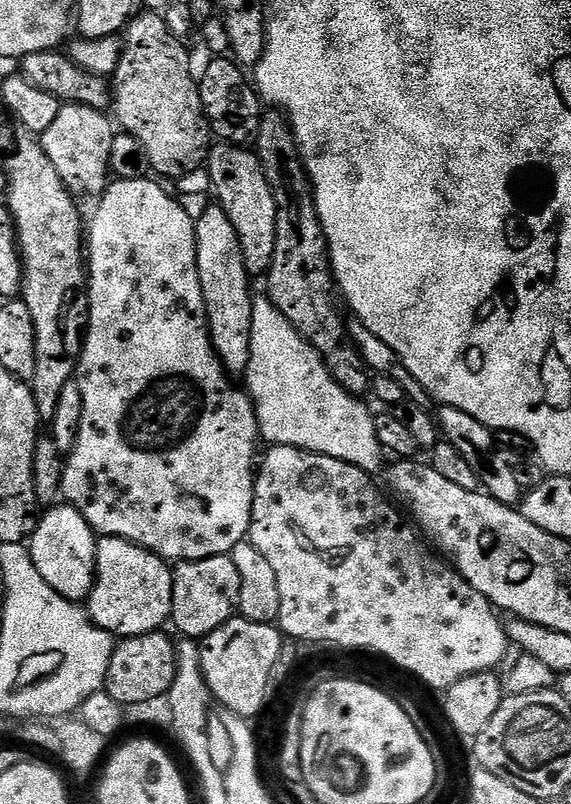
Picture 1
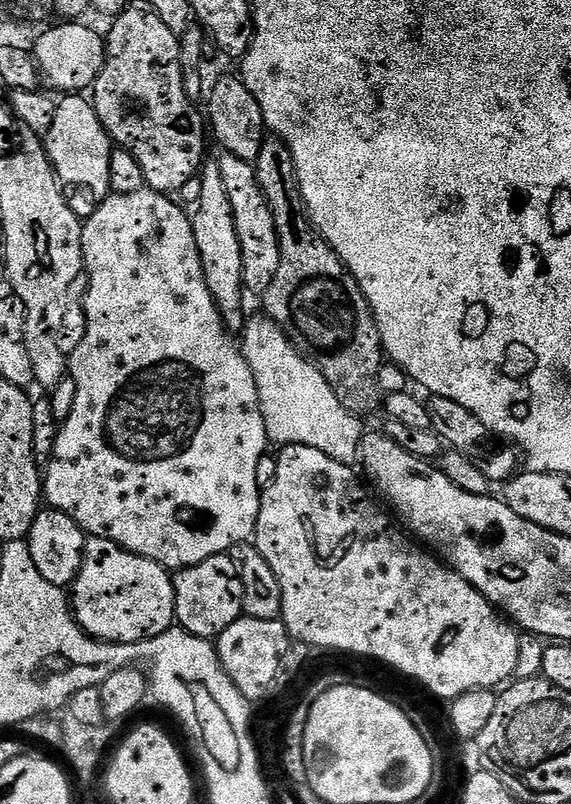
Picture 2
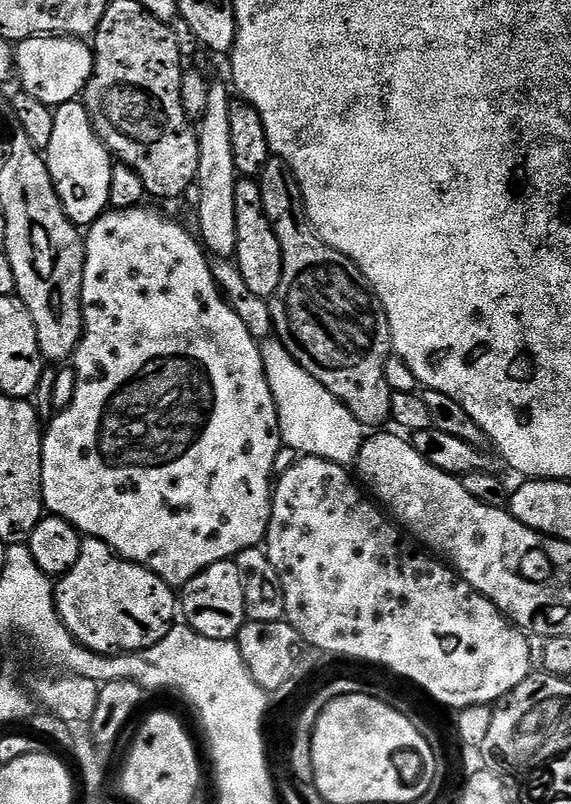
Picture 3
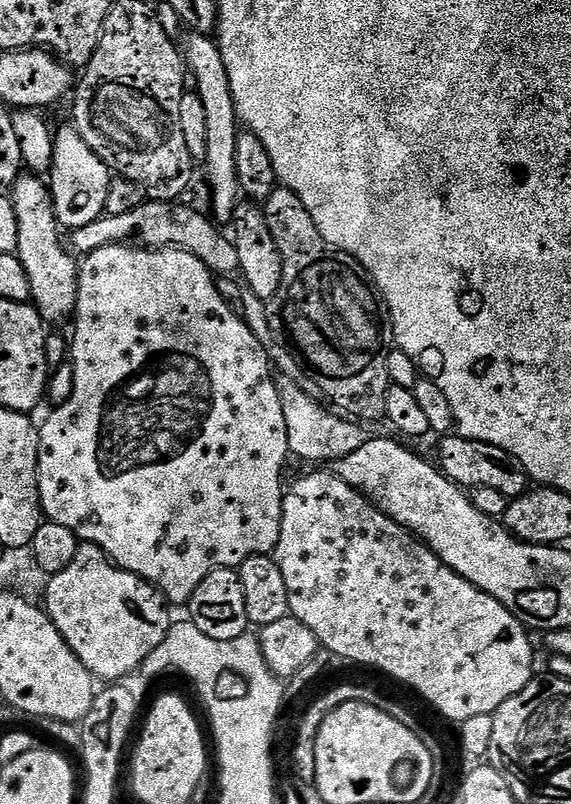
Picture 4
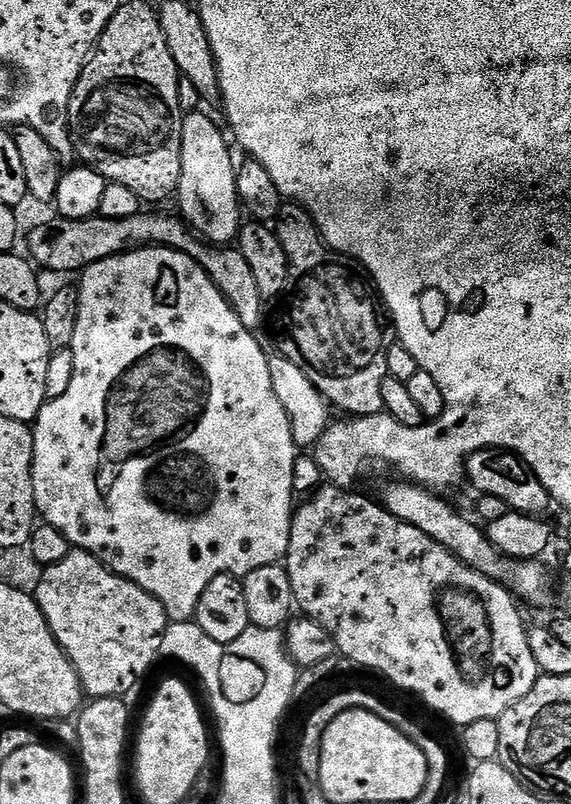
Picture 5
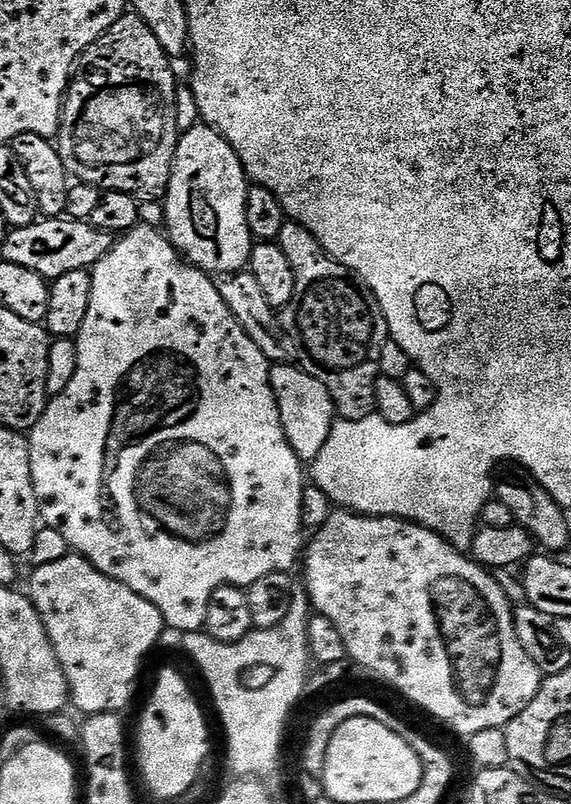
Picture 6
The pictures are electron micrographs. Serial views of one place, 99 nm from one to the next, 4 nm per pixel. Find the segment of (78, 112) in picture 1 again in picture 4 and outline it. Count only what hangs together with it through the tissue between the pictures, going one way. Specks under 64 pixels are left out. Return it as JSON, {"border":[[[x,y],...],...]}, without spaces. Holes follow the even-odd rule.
{"border":[[[68,126],[61,132],[59,129],[55,137],[54,162],[50,173],[52,210],[61,229],[81,228],[105,215],[106,190],[112,176],[102,158],[98,158],[98,154],[94,154],[94,150],[90,150],[90,146],[82,142],[82,134],[78,134],[75,126]]]}

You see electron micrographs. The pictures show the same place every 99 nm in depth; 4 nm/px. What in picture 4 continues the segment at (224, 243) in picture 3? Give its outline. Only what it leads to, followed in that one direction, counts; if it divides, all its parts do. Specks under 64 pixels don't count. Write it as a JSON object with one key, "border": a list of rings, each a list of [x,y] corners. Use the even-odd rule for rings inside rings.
{"border":[[[192,32],[189,37],[189,40],[182,44],[182,55],[187,71],[196,83],[194,91],[198,98],[202,98],[206,113],[206,150],[202,167],[208,171],[208,188],[212,191],[210,215],[217,224],[228,226],[233,223],[236,206],[242,200],[238,166],[234,166],[234,149],[238,146],[242,128],[238,123],[234,94],[230,90],[230,74],[226,74],[226,62],[222,62],[219,43],[203,32]]]}

